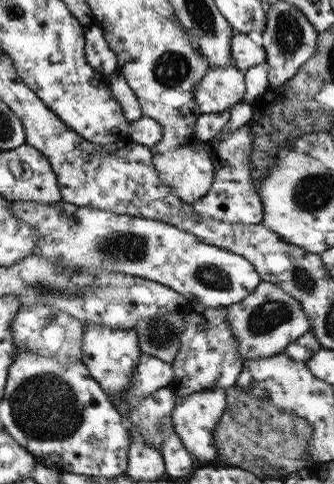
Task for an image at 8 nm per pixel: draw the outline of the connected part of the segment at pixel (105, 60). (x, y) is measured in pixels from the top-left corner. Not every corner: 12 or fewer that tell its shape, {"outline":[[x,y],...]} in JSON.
{"outline":[[95,22],[85,32],[85,55],[97,73],[117,72],[110,50]]}

